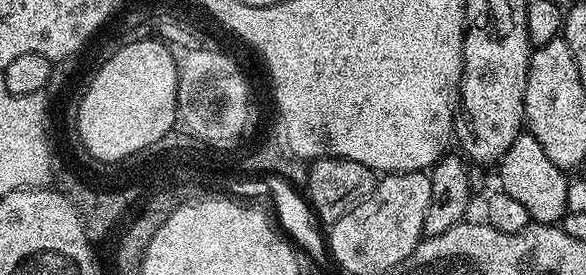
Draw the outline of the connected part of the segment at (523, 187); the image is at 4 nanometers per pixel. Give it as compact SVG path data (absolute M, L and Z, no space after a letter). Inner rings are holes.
M523 134L508 146L508 150L502 155L498 168L498 180L501 191L512 194L516 202L524 202L531 221L535 224L557 225L567 214L568 186L570 180L567 173L544 154L544 146L536 142L536 138L529 134Z

